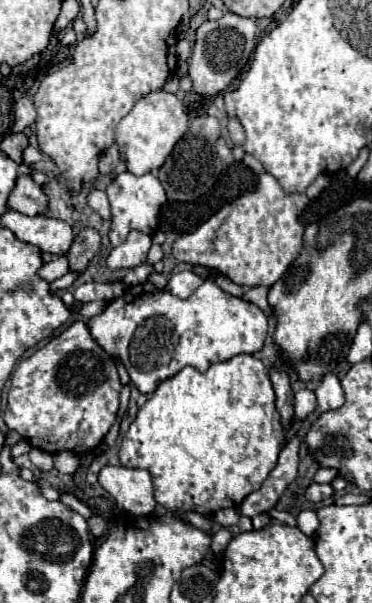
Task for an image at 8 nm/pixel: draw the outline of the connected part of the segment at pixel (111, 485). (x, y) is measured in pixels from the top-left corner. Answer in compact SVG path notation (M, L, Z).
M110 467L100 471L100 485L116 499L118 509L134 517L152 515L156 501L152 495L152 479L146 469Z

